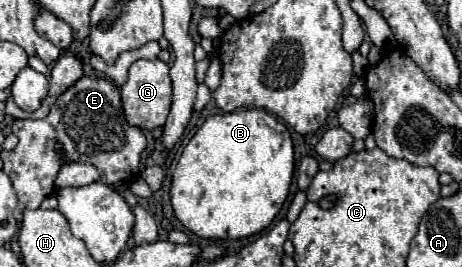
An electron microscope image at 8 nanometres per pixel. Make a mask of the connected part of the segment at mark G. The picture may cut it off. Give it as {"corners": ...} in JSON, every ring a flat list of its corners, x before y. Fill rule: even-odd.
{"corners":[[140,59,140,61,132,63,132,67,128,71,128,81,120,89,124,115,130,125,152,131,166,123,166,117,168,117,168,111,172,105,172,81,170,81,168,69,170,67,166,63,162,63,160,59,154,59,154,61]]}

